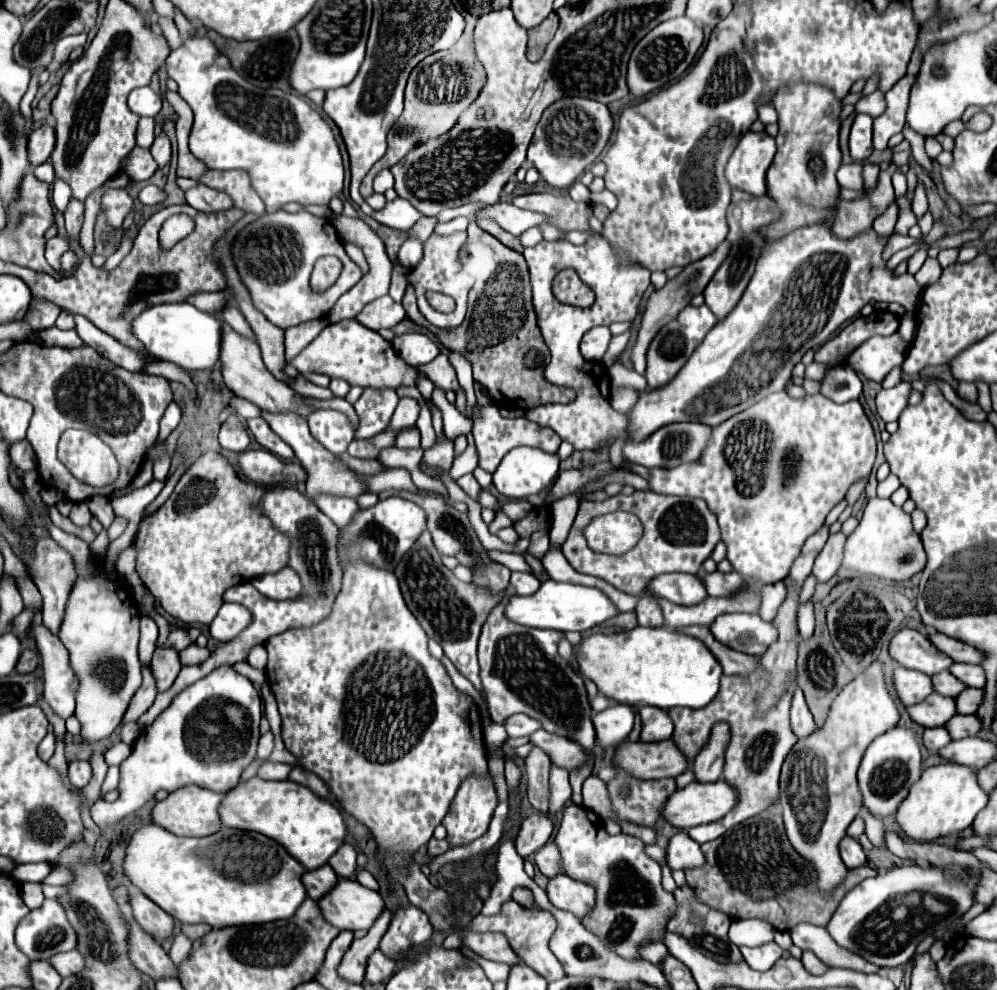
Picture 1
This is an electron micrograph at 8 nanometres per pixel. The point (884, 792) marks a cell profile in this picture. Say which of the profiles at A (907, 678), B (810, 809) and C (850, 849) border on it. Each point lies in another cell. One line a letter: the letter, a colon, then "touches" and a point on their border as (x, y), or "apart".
A: apart
B: touches (861, 760)
C: apart

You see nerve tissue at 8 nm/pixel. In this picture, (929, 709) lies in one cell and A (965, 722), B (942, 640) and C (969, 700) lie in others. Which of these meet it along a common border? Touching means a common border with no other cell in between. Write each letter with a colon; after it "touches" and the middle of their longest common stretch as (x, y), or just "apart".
A: touches (948, 719)
B: apart
C: touches (955, 706)

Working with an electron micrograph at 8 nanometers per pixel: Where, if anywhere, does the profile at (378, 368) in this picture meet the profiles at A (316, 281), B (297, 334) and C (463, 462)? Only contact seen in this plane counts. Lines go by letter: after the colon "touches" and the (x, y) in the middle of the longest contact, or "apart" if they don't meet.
A: apart
B: touches (308, 343)
C: apart

